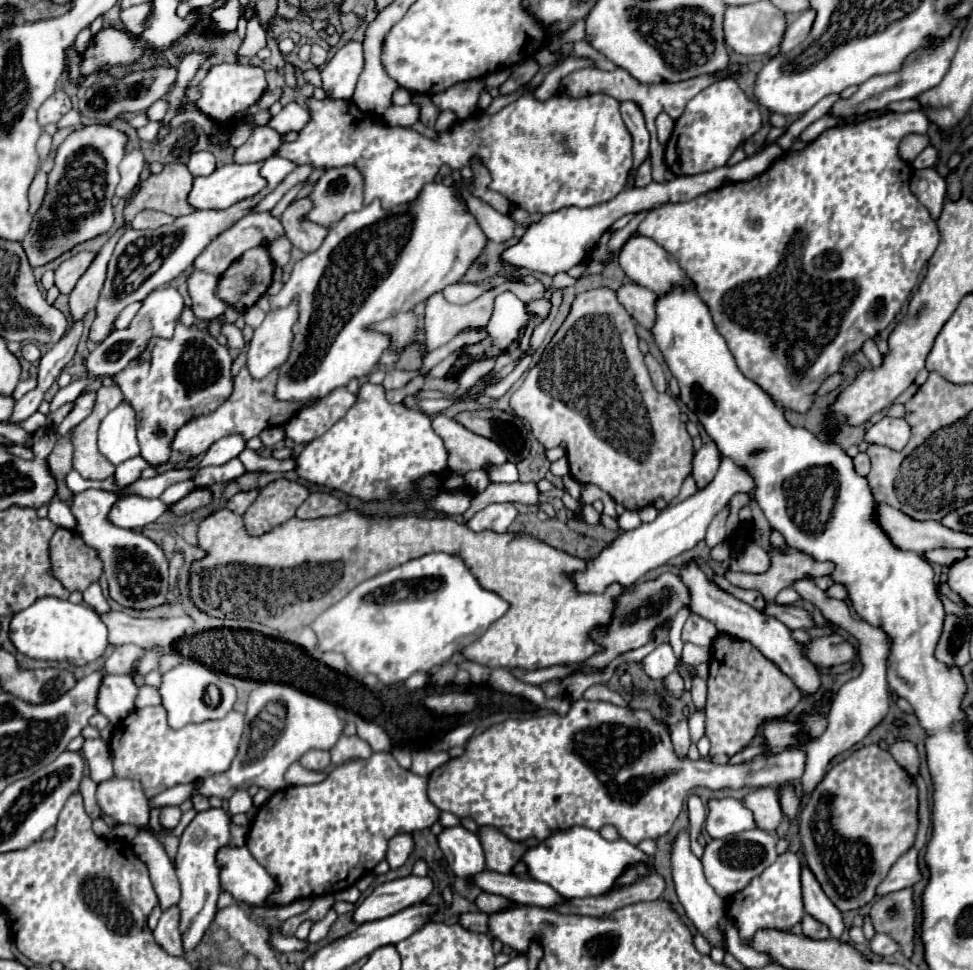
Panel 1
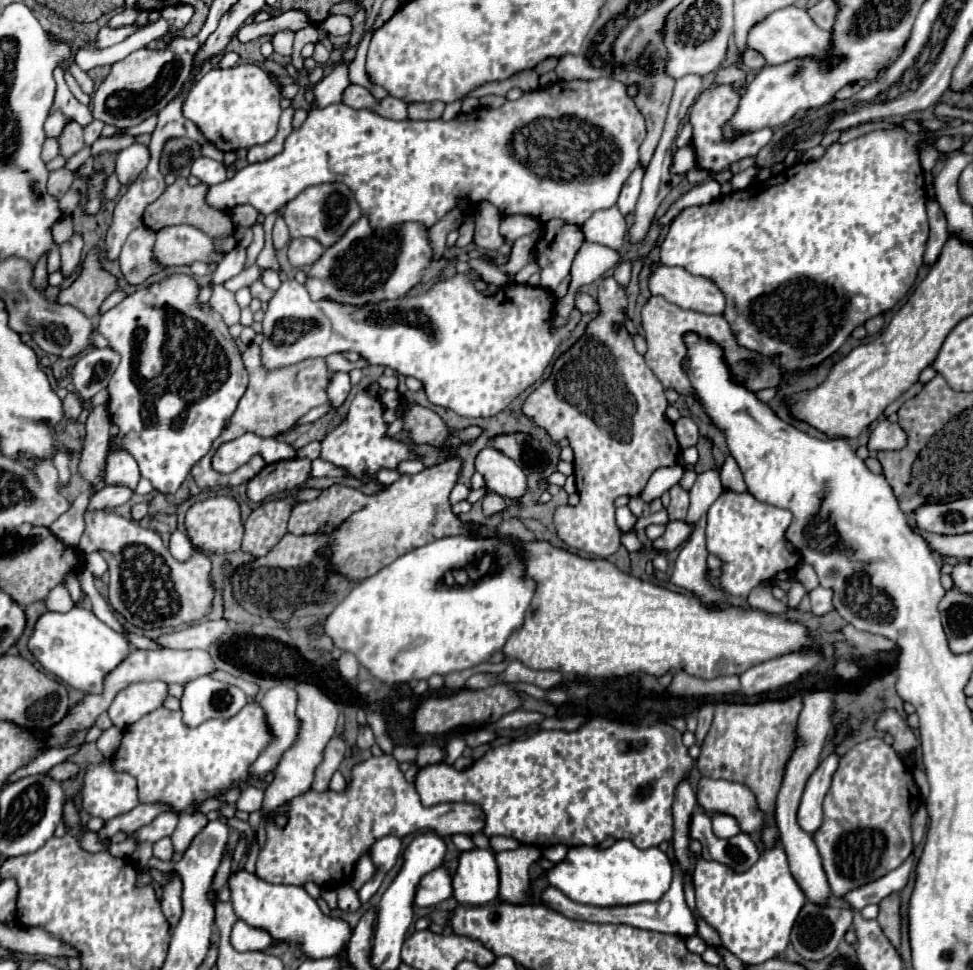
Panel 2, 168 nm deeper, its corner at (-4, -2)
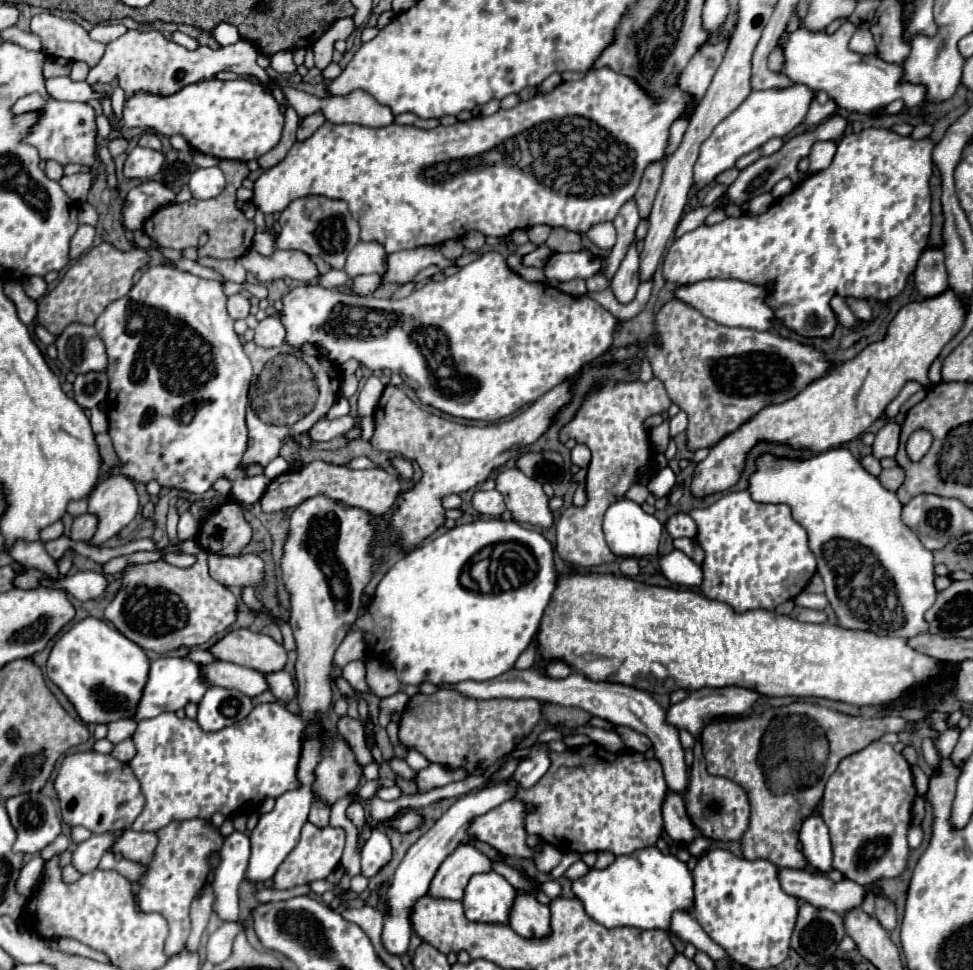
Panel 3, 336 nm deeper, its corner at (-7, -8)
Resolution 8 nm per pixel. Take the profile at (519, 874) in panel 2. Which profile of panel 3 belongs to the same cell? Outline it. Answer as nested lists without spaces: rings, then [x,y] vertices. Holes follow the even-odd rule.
[[[517,895],[509,927],[525,939],[543,939],[551,933],[549,917],[549,907],[541,905],[533,895]]]

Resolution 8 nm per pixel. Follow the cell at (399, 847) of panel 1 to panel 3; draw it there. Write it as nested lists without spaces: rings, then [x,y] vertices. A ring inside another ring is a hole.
[[[373,829],[371,837],[361,849],[361,875],[373,877],[391,859],[391,843],[385,833]]]

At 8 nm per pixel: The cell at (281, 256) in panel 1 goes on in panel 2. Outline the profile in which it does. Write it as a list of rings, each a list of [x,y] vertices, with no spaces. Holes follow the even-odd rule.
[[[278,217],[276,223],[274,223],[272,239],[274,239],[274,247],[276,249],[282,249],[282,247],[286,247],[290,243],[290,231],[288,231],[288,227],[286,227],[286,223],[284,223],[282,217]]]

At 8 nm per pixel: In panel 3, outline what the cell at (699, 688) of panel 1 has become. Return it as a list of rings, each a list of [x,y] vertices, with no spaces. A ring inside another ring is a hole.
[[[701,739],[695,741],[693,753],[695,753],[695,761],[691,765],[689,785],[683,793],[685,809],[687,809],[687,815],[693,823],[693,827],[699,831],[699,835],[713,839],[713,841],[737,841],[737,839],[741,839],[741,835],[749,827],[749,801],[747,801],[745,791],[737,783],[733,783],[725,777],[713,777],[707,773],[705,757],[701,751]]]

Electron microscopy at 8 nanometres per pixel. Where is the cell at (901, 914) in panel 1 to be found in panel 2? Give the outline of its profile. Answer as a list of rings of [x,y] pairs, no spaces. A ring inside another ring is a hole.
[[[892,893],[886,899],[880,901],[880,913],[878,913],[878,923],[884,931],[884,935],[890,939],[890,943],[900,949],[900,895]]]

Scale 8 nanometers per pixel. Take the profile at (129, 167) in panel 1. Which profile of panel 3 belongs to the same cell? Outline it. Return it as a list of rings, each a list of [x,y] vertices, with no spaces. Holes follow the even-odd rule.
[[[135,147],[125,161],[125,177],[131,179],[151,179],[153,175],[157,175],[163,167],[165,155],[163,151],[155,151],[155,149],[145,149],[145,147]]]

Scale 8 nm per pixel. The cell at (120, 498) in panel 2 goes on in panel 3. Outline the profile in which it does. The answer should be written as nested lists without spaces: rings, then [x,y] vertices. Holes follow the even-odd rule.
[[[89,513],[77,517],[73,521],[73,527],[71,527],[71,539],[73,541],[89,541],[95,533],[95,517],[91,517]]]

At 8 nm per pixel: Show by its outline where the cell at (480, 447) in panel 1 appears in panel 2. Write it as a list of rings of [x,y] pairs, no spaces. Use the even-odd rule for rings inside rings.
[[[484,447],[474,459],[476,471],[484,477],[486,487],[502,497],[520,499],[526,491],[524,471],[502,451]]]

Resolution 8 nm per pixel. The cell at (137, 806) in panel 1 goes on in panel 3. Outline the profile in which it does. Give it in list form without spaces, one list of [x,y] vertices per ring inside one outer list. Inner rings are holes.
[[[93,749],[75,751],[67,755],[53,779],[61,819],[69,827],[81,825],[91,833],[107,833],[129,829],[145,805],[141,783],[127,763],[117,761],[113,755],[103,755]]]

